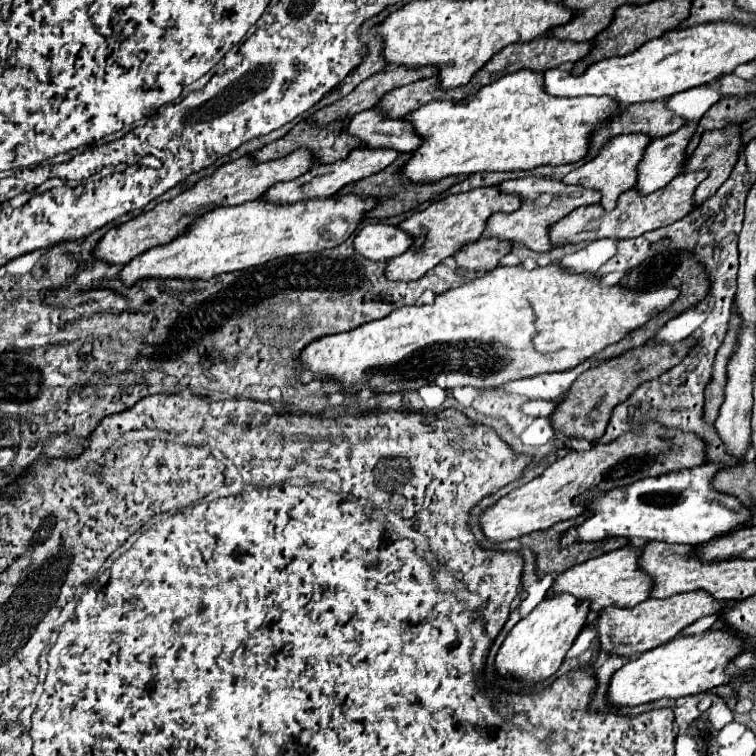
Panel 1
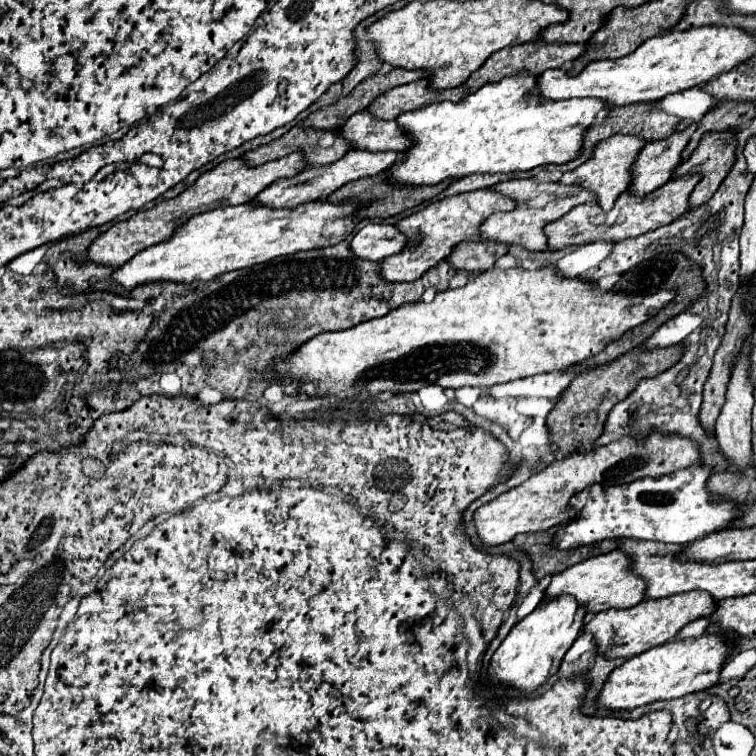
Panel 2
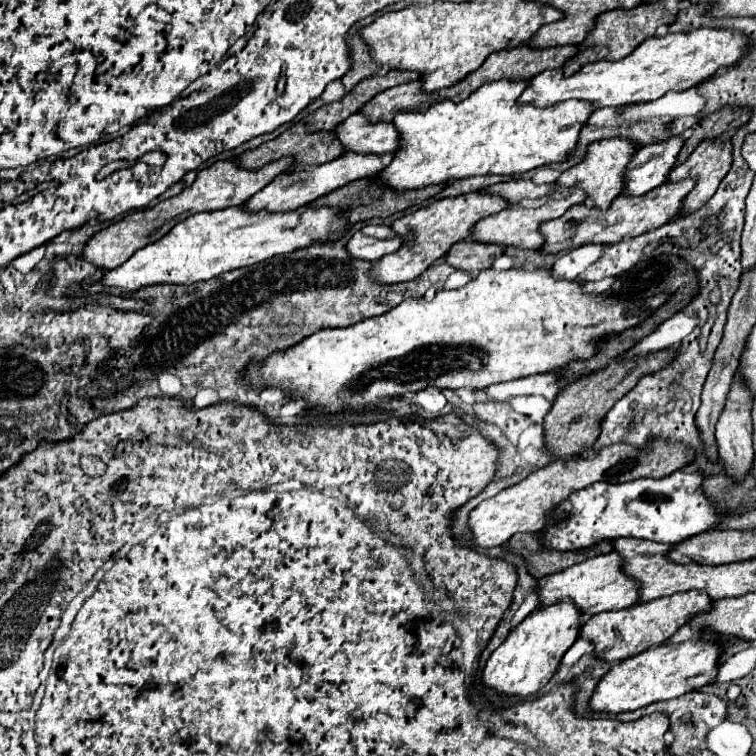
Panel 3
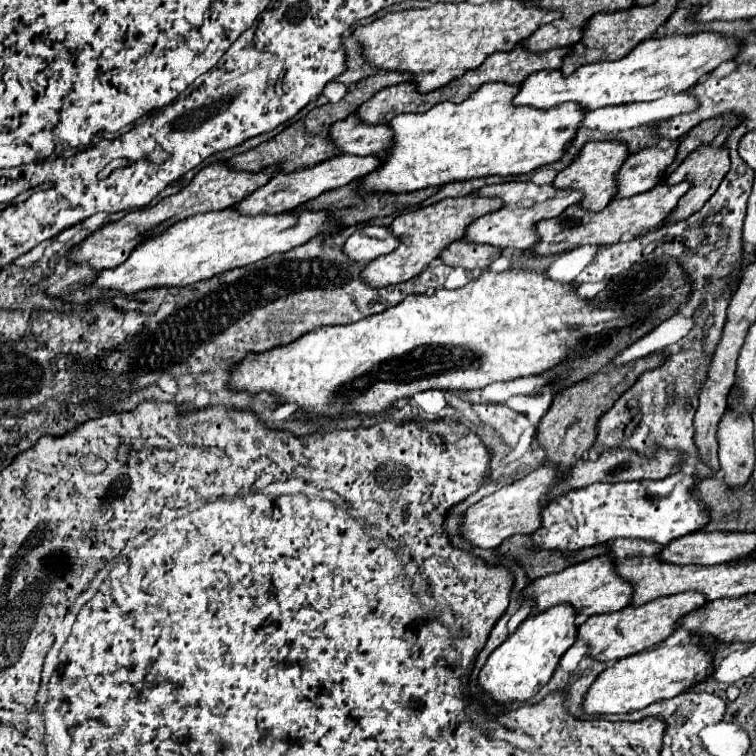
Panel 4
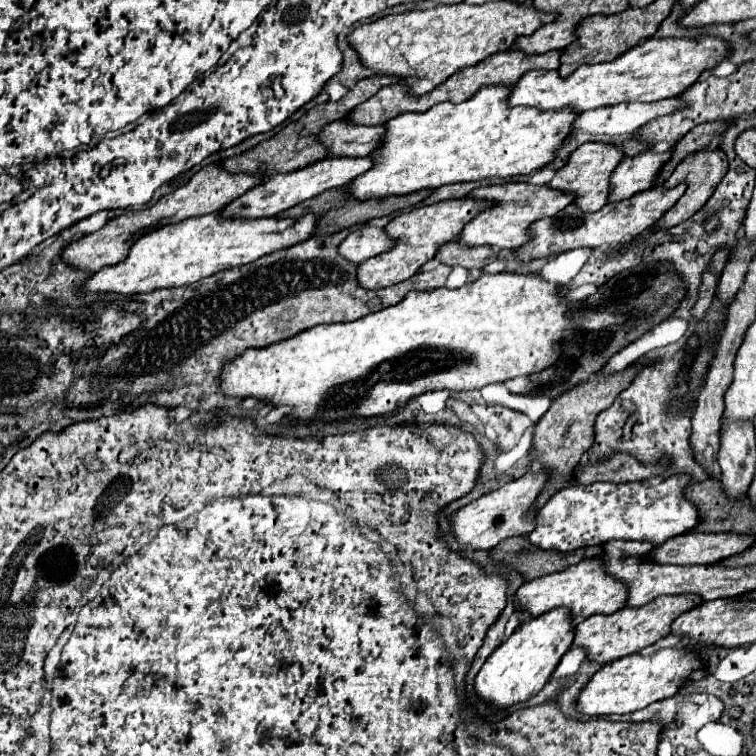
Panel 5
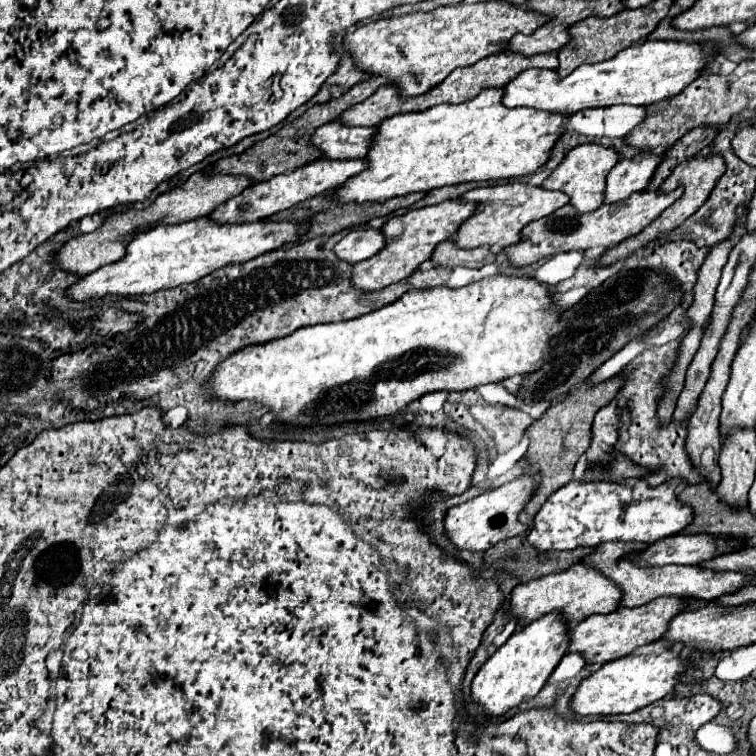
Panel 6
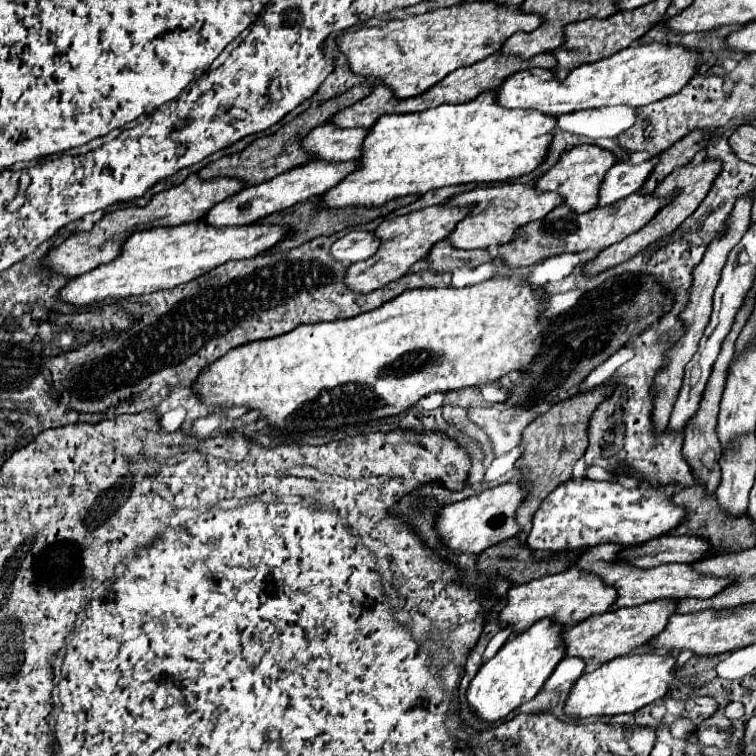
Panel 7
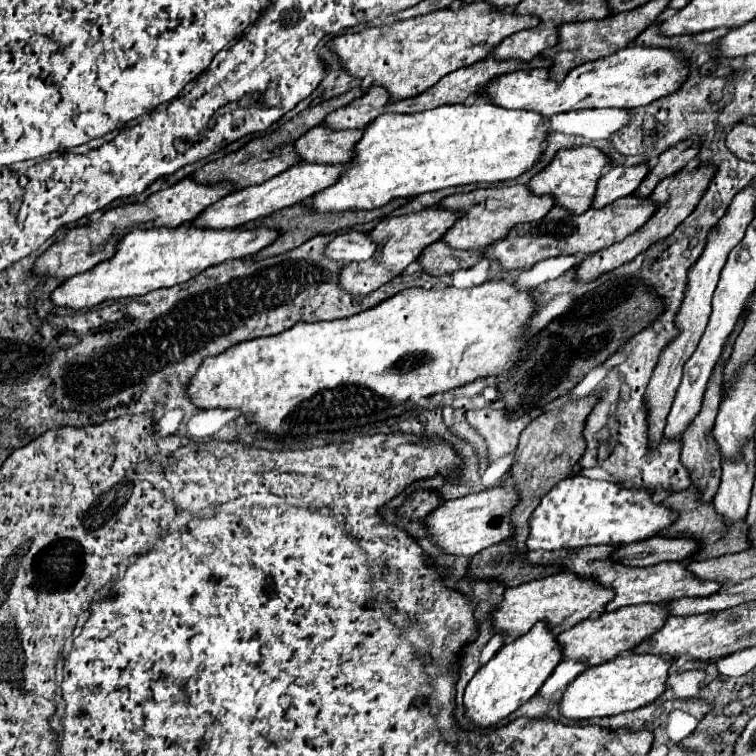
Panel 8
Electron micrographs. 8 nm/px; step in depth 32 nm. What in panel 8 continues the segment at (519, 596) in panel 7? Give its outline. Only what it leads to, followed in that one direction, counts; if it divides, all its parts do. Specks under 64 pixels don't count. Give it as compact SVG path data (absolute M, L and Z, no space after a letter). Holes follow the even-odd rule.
M558 572L548 578L528 582L516 588L508 588L500 600L500 604L492 610L492 632L504 634L506 638L520 638L530 632L536 622L546 622L552 632L570 630L582 620L588 620L590 614L604 612L604 604L612 598L612 590L602 588L594 580L578 578L572 572Z

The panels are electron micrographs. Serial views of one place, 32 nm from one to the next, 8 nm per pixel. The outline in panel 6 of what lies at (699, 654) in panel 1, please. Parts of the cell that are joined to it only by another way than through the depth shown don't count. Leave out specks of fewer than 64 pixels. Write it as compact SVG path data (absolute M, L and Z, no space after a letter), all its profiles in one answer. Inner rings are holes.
M664 650L662 654L636 656L628 654L606 662L588 678L584 678L570 698L570 710L578 716L610 716L610 714L630 714L656 700L672 694L676 678L684 672L688 662L680 662L674 650Z

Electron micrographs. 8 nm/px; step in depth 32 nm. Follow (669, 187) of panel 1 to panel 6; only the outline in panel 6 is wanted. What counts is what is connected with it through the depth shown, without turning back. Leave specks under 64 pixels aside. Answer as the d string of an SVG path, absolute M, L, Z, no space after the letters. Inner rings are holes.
M676 188L670 194L662 192L636 192L626 200L620 200L616 204L604 204L594 212L580 214L570 204L562 206L554 214L540 218L536 222L530 222L526 228L522 228L520 242L506 246L504 252L514 266L530 266L542 258L550 258L554 254L572 252L572 250L588 250L588 248L610 248L632 234L638 234L644 226L648 226L664 208L668 208L678 196L682 194L682 188Z

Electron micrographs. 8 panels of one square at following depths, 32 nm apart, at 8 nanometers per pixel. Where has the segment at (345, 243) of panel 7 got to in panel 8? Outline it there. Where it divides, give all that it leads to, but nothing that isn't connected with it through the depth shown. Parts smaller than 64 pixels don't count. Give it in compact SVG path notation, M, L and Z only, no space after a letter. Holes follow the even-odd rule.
M350 230L344 234L338 234L330 244L324 248L324 256L338 264L348 264L348 262L362 262L372 258L376 250L376 244L368 240L366 234Z

